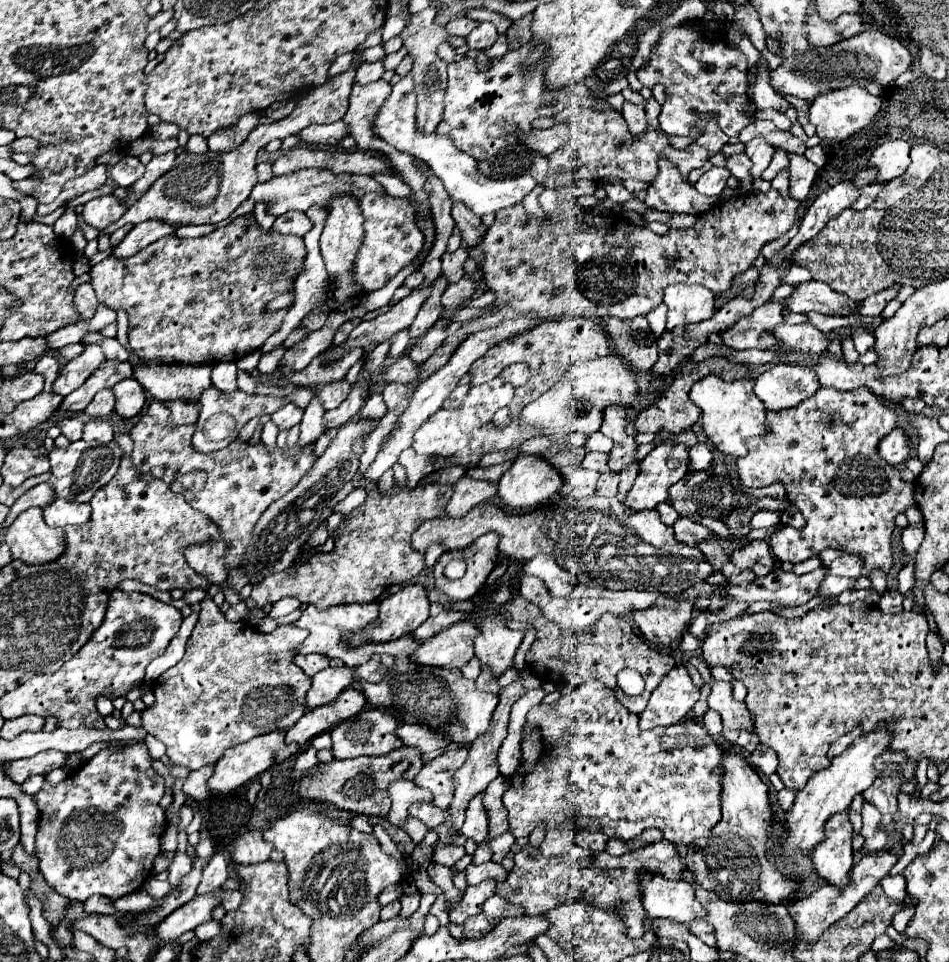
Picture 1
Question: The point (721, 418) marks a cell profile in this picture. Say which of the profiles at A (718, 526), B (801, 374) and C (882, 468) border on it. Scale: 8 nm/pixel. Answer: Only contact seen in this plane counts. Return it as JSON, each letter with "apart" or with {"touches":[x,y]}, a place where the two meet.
{"A":"apart","B":{"touches":[758,396]},"C":{"touches":[754,437]}}

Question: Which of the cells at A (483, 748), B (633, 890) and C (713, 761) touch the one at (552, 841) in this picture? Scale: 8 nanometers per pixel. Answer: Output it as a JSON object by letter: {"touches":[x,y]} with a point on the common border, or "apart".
{"A":"apart","B":{"touches":[554,855]},"C":{"touches":[562,828]}}

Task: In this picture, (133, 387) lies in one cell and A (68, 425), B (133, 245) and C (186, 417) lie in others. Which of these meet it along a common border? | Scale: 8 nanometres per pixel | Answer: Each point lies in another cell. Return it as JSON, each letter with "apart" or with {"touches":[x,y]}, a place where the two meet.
{"A":"apart","B":"apart","C":"apart"}

